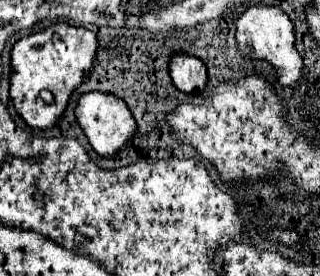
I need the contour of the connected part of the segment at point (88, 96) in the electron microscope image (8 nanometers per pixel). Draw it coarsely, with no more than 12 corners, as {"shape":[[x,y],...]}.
{"shape":[[85,93],[75,115],[99,157],[137,133],[119,97]]}

